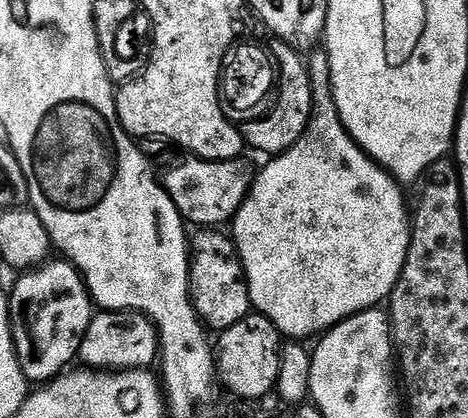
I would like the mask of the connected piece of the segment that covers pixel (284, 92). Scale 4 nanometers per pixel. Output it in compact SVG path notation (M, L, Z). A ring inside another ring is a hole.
M274 37L271 40L271 43L268 43L268 51L276 64L274 112L272 112L272 107L269 113L251 118L241 124L240 130L247 148L255 147L256 150L263 151L266 157L277 157L292 145L296 145L296 141L300 141L304 129L308 129L308 121L312 117L314 102L312 101L312 81L306 68L305 58L295 48L282 42L281 39Z

